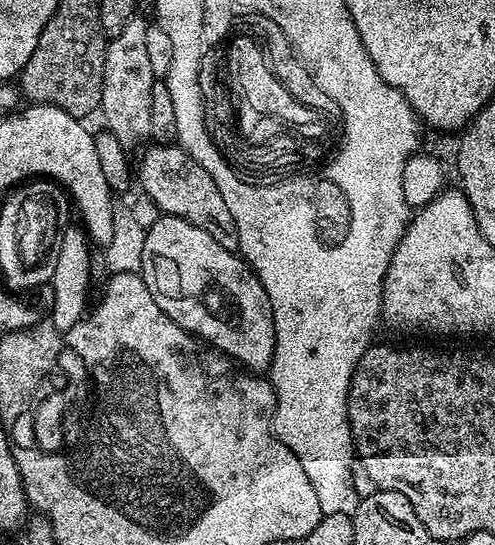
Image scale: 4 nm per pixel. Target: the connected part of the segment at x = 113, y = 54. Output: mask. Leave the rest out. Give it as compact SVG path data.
M135 16L121 30L120 36L109 39L104 56L104 76L102 77L102 104L100 115L105 129L111 130L127 148L134 148L137 142L145 143L150 138L152 128L152 84L154 73L147 51L147 19Z

